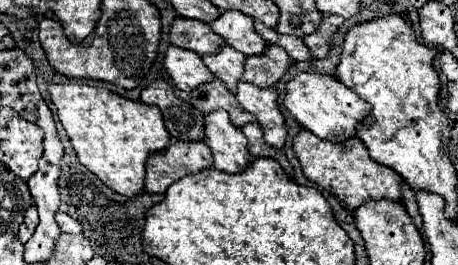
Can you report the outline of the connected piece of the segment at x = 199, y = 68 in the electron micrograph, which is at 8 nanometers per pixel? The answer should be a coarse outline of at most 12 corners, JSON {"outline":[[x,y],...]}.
{"outline":[[167,48],[163,68],[185,92],[213,80],[197,52]]}

